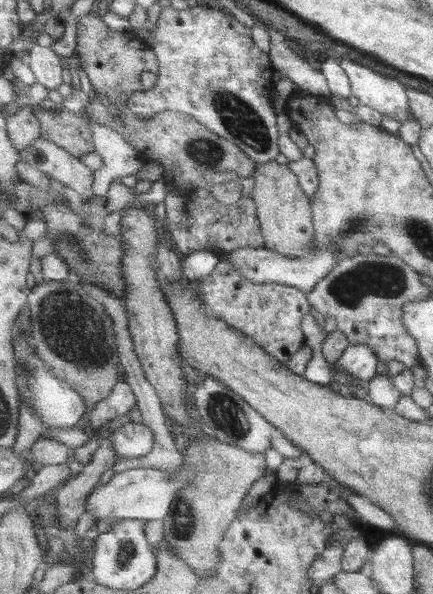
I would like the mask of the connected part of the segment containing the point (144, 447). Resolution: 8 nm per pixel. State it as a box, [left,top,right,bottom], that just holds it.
[110,423,157,460]

